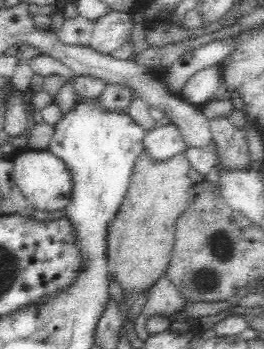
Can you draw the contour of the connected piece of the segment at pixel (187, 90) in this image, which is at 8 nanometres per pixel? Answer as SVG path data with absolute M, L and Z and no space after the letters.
M217 63L195 71L183 85L181 97L187 103L197 105L213 100L215 92L223 83L222 66Z

